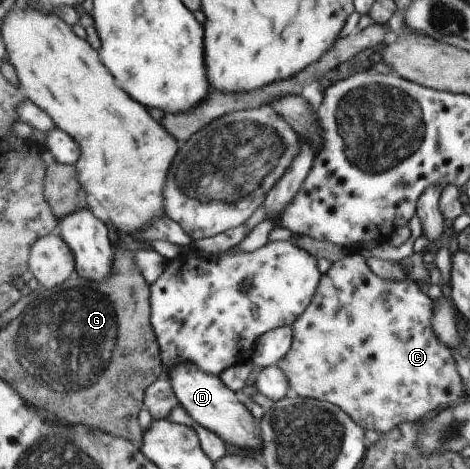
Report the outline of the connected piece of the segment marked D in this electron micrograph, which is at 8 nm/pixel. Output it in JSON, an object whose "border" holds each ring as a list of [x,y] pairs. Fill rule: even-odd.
{"border":[[[186,360],[165,368],[165,375],[179,405],[201,427],[214,433],[222,442],[245,450],[261,447],[256,419],[238,401],[234,392],[226,387],[218,376],[204,372],[196,364]]]}

